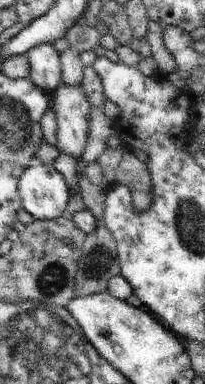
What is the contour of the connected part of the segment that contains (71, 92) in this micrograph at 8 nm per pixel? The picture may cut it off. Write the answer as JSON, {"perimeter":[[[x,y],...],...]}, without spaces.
{"perimeter":[[[82,83],[79,85],[61,84],[51,95],[51,108],[58,121],[57,141],[55,145],[61,153],[69,154],[76,159],[82,156],[88,140],[90,111],[92,103],[87,99]]]}

